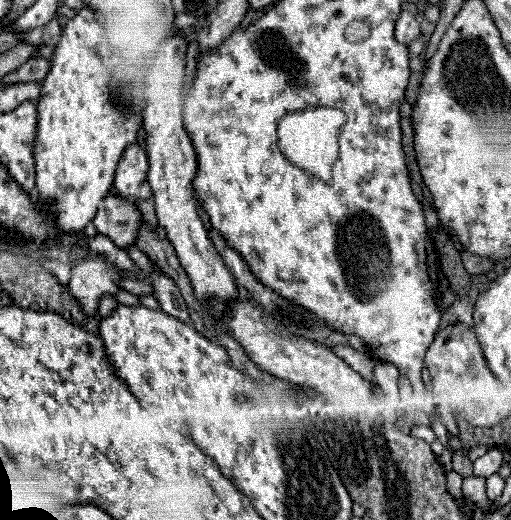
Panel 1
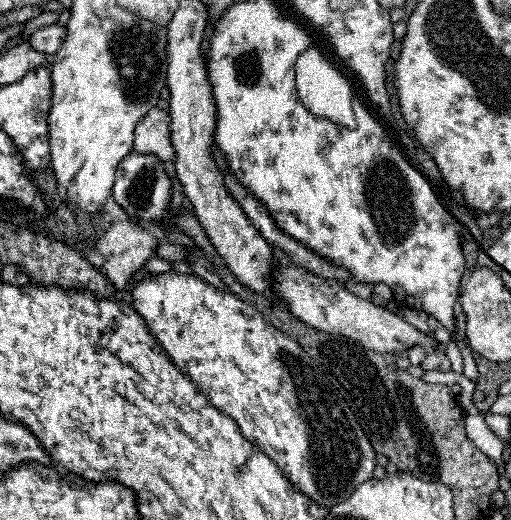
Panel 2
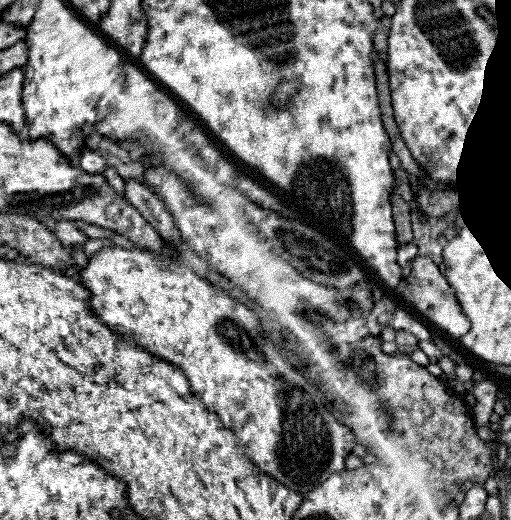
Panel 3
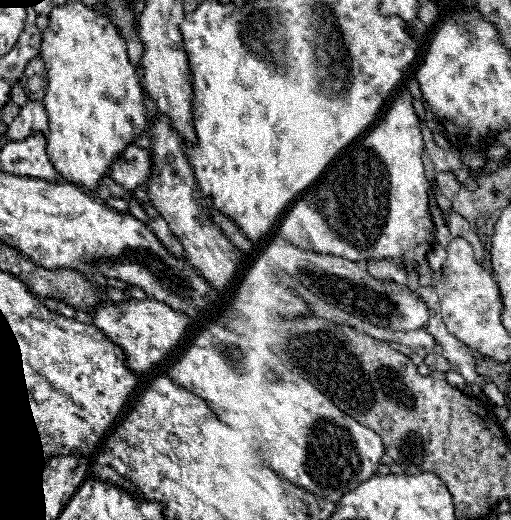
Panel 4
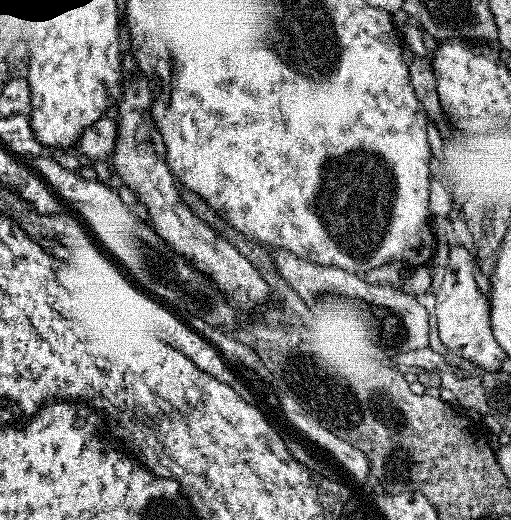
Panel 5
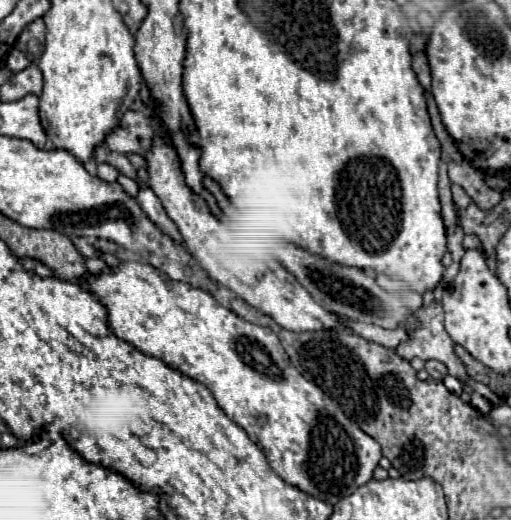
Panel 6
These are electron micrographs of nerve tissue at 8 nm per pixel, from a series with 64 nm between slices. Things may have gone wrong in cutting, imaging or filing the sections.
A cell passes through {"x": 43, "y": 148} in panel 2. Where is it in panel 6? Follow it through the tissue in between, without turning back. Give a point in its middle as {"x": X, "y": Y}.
{"x": 20, "y": 120}

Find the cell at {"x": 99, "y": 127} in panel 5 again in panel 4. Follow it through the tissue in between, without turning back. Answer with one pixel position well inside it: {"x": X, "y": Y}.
{"x": 133, "y": 170}

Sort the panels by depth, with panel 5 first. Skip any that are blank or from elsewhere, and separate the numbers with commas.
5, 4, 6, 3, 1, 2

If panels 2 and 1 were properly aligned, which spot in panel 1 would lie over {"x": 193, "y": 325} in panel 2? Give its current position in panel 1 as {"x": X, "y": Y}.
{"x": 164, "y": 364}

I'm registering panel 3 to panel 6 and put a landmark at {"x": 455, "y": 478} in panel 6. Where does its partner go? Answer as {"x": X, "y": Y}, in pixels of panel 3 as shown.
{"x": 425, "y": 452}

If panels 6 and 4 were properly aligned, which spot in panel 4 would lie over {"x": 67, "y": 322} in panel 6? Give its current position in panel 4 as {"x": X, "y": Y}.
{"x": 89, "y": 363}

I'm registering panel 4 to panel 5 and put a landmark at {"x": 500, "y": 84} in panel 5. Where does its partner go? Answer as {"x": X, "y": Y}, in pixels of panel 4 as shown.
{"x": 486, "y": 69}

